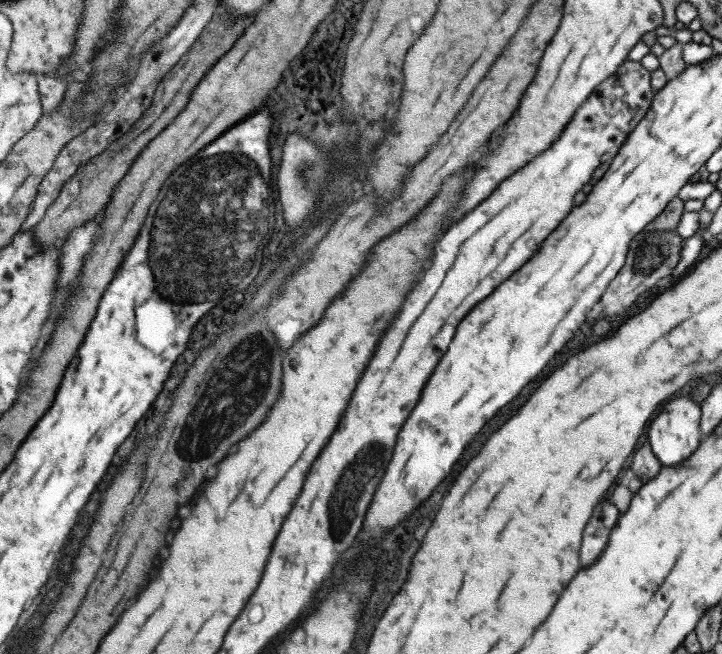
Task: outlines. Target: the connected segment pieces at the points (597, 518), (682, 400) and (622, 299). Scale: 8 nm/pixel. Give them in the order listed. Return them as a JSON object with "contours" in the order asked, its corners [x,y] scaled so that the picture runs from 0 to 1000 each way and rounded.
{"contours":[[[[846,768],[830,771],[830,783],[819,786],[819,795],[813,798],[813,807],[807,810],[805,823],[805,841],[802,841],[802,862],[816,865],[824,859],[824,853],[835,844],[835,835],[841,832],[843,810],[855,798],[857,783]]],[[[938,606],[925,612],[910,627],[910,636],[904,638],[899,657],[896,657],[896,676],[904,690],[907,700],[917,713],[934,713],[946,706],[958,691],[965,688],[968,671],[970,621],[957,612],[957,607]]],[[[935,350],[916,355],[888,353],[875,362],[863,407],[855,416],[852,428],[846,428],[835,445],[835,453],[830,456],[838,480],[860,480],[866,471],[877,468],[877,462],[891,446],[896,446],[898,440],[907,440],[916,425],[929,422],[931,413],[940,398],[946,365],[938,359]]]]}

